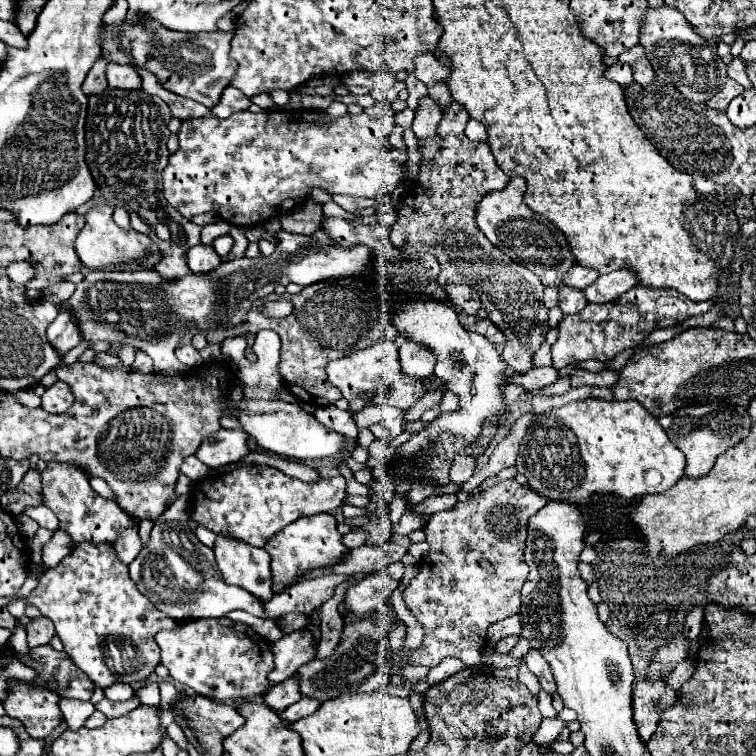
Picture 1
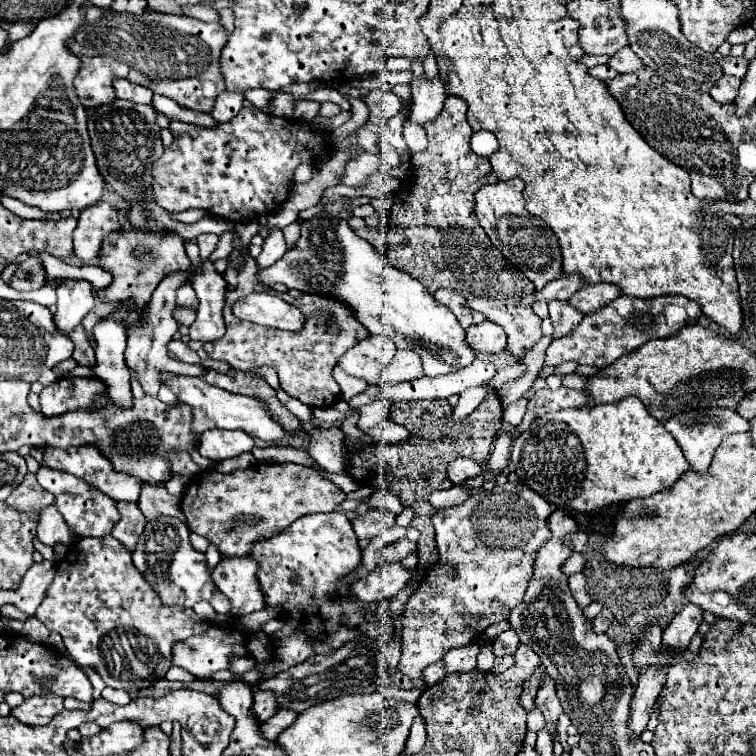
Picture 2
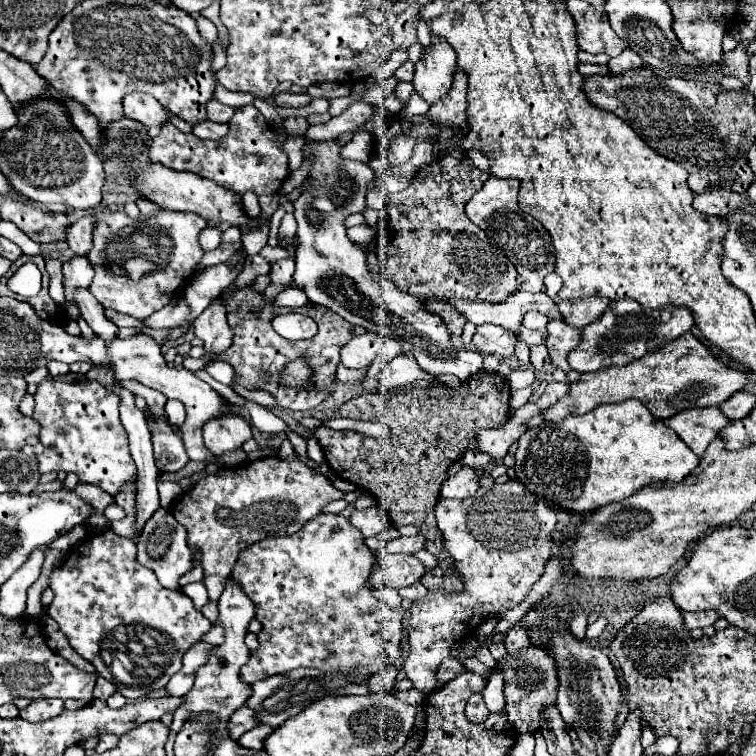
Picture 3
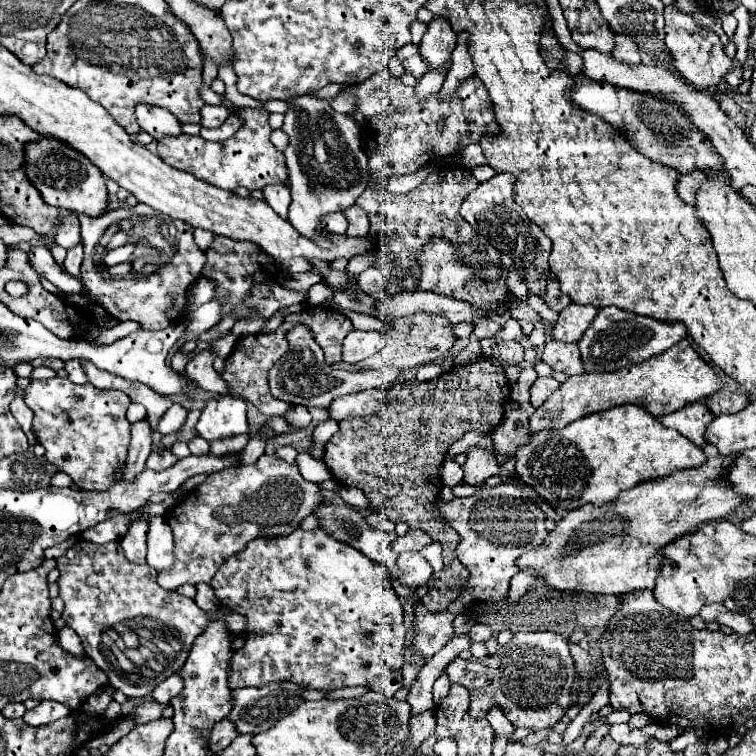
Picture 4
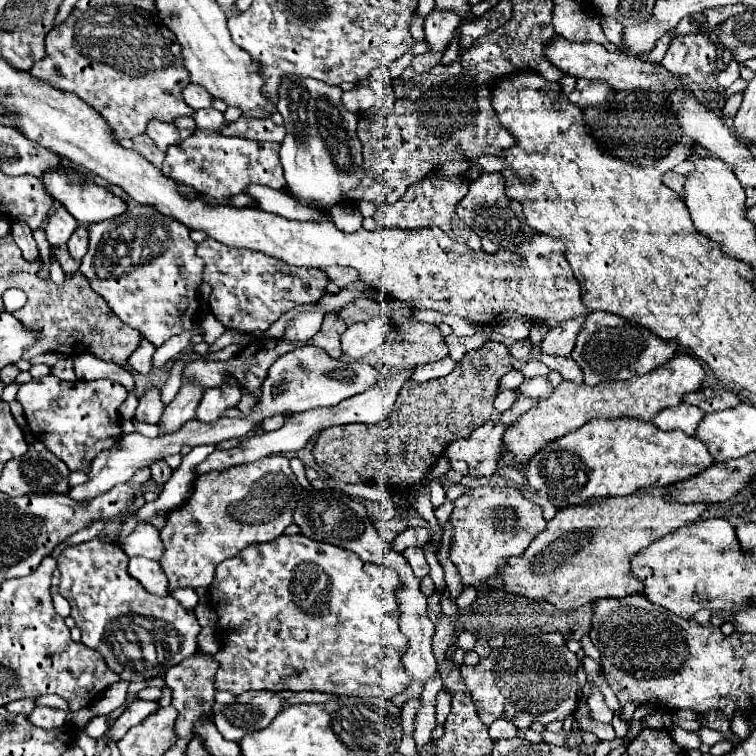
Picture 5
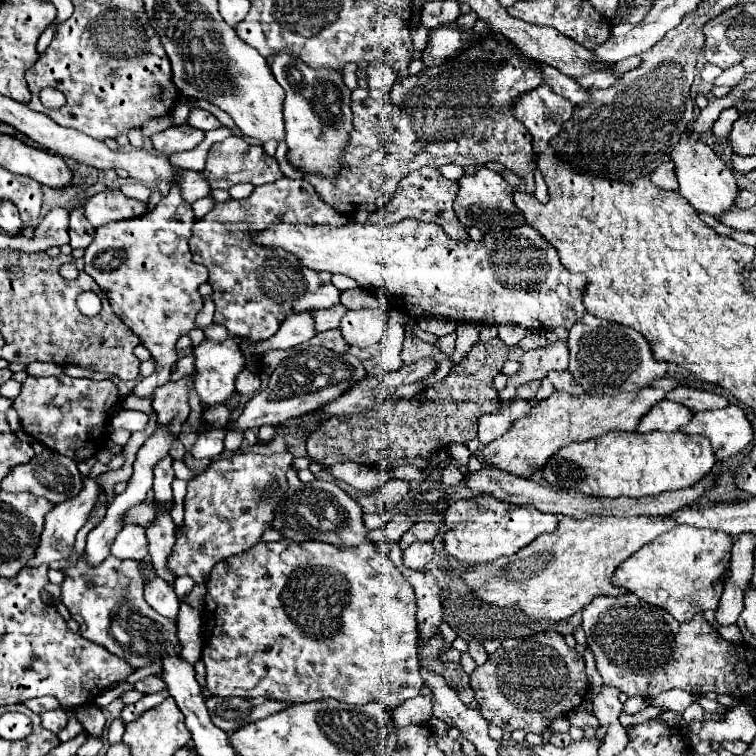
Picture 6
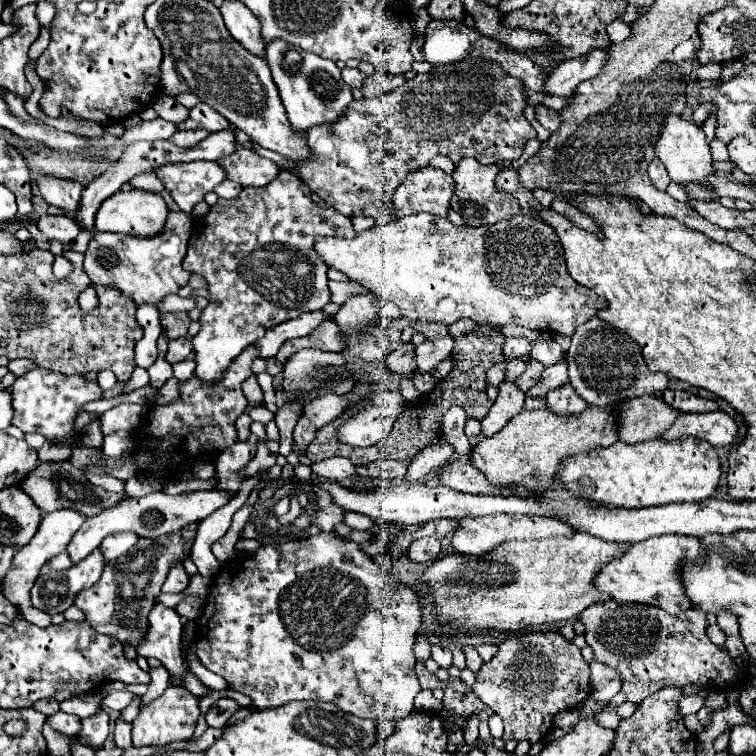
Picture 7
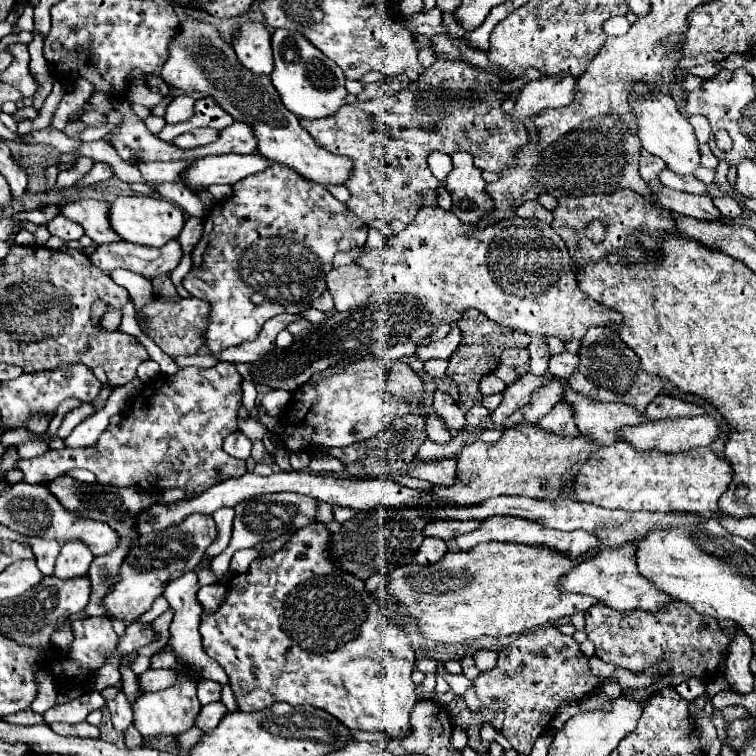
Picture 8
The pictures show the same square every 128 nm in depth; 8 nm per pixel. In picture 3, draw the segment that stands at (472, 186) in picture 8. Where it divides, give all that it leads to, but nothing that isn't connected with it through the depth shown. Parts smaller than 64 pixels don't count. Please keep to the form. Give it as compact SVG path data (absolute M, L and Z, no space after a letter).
M490 176L484 182L482 190L478 190L472 196L472 200L466 204L466 214L476 226L480 226L488 234L490 242L502 248L504 254L514 262L518 274L522 276L520 290L540 292L546 288L544 278L556 268L554 246L552 246L552 238L546 232L546 228L536 218L520 210L518 192L520 192L520 182L516 178L502 180L502 178Z

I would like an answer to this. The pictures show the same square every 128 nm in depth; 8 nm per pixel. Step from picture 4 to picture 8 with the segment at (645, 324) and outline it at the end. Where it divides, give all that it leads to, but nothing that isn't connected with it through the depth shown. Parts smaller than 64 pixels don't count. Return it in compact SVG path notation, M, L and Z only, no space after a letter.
M592 326L582 338L578 358L580 358L580 364L574 370L574 374L568 378L568 384L574 392L588 396L592 400L628 402L644 410L648 402L652 402L664 388L664 380L658 376L646 374L640 366L640 358L636 356L636 352L624 346L616 330L610 326Z

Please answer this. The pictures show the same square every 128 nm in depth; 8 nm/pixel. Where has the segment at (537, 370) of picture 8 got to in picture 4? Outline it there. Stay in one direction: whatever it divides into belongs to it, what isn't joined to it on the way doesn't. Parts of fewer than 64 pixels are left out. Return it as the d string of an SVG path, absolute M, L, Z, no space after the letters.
M538 378L534 384L532 384L532 388L530 388L530 404L532 406L540 406L556 388L560 386L560 382L558 380L554 380L554 378Z

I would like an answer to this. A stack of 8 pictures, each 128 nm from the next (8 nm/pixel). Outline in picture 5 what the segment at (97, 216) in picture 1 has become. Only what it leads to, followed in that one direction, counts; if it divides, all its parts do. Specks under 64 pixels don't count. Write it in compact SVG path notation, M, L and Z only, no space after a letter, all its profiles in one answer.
M58 208L56 212L52 212L48 224L46 224L46 240L52 246L62 246L70 240L72 232L78 228L76 218L72 218L72 214L68 214L68 210Z

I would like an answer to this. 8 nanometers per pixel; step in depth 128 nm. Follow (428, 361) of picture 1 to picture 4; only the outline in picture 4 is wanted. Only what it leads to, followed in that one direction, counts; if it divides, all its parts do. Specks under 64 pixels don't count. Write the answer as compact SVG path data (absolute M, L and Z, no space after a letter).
M296 324L292 330L286 332L290 342L290 354L280 358L276 366L268 374L270 390L276 398L292 404L302 404L306 408L312 406L330 406L336 396L350 394L352 390L366 390L366 388L390 388L394 382L400 380L398 368L380 368L380 370L346 370L334 368L324 362L322 348L318 346L312 330L306 324Z

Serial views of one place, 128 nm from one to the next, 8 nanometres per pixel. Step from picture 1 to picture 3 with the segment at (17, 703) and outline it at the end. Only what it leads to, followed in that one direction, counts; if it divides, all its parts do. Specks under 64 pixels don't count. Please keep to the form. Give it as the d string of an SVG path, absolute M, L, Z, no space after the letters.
M40 698L40 700L32 700L30 706L22 708L20 718L28 720L28 722L42 722L42 720L54 718L62 710L64 710L64 700L60 700L60 698Z

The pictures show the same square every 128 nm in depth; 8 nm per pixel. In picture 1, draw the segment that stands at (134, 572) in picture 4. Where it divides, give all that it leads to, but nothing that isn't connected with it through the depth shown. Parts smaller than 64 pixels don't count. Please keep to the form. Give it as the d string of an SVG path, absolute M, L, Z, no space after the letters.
M82 542L74 546L58 566L44 572L28 602L54 622L64 652L100 688L112 686L114 682L132 684L146 680L160 662L160 648L154 642L154 634L178 624L166 614L160 614L136 590L128 568L116 562L112 546L104 544L94 546Z

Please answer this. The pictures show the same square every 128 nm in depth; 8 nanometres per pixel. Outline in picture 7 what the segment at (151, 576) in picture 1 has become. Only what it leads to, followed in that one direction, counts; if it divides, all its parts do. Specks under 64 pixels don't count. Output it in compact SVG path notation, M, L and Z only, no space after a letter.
M118 532L118 534L110 534L108 538L104 538L104 542L100 544L100 550L104 552L106 560L116 560L120 556L124 556L130 548L136 546L138 542L138 534L136 532Z

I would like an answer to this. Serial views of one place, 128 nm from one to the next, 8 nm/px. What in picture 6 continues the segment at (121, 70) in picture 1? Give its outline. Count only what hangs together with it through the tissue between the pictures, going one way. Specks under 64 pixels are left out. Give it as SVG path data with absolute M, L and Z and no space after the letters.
M188 124L172 126L172 128L152 136L152 144L154 144L156 152L162 154L162 156L170 156L170 154L176 154L176 152L192 150L202 140L204 140L204 132L196 130L196 128L188 126Z

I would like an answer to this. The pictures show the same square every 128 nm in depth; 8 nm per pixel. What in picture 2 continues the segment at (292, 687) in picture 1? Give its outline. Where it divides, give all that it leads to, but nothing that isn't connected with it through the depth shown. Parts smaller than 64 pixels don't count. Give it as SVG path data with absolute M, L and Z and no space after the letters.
M258 690L254 694L254 706L252 712L258 714L260 720L268 720L278 712L278 698L276 694L272 694L272 690Z

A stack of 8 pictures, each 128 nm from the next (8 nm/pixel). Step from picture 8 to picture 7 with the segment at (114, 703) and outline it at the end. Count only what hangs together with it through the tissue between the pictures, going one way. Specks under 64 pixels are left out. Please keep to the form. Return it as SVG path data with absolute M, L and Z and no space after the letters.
M116 720L116 728L114 728L114 742L118 748L122 750L128 750L132 748L132 738L130 738L130 724L122 722L122 720Z

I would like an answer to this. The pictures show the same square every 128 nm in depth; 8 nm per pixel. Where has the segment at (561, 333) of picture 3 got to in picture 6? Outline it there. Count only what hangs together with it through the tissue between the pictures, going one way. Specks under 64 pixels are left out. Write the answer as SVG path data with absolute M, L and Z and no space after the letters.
M552 370L552 372L548 374L548 378L550 378L550 382L554 384L556 390L564 390L564 392L574 394L574 396L584 394L582 386L576 382L576 378L574 378L568 370L564 370L564 372L556 372L556 370Z

